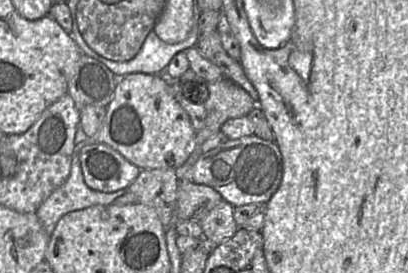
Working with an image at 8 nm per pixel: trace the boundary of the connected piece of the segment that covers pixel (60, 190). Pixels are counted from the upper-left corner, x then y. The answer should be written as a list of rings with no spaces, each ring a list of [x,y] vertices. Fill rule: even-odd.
[[[74,155],[68,177],[41,203],[36,214],[50,236],[58,220],[66,213],[93,205],[111,204],[125,192],[127,188],[106,193],[88,187],[83,178],[80,161],[77,155]]]

